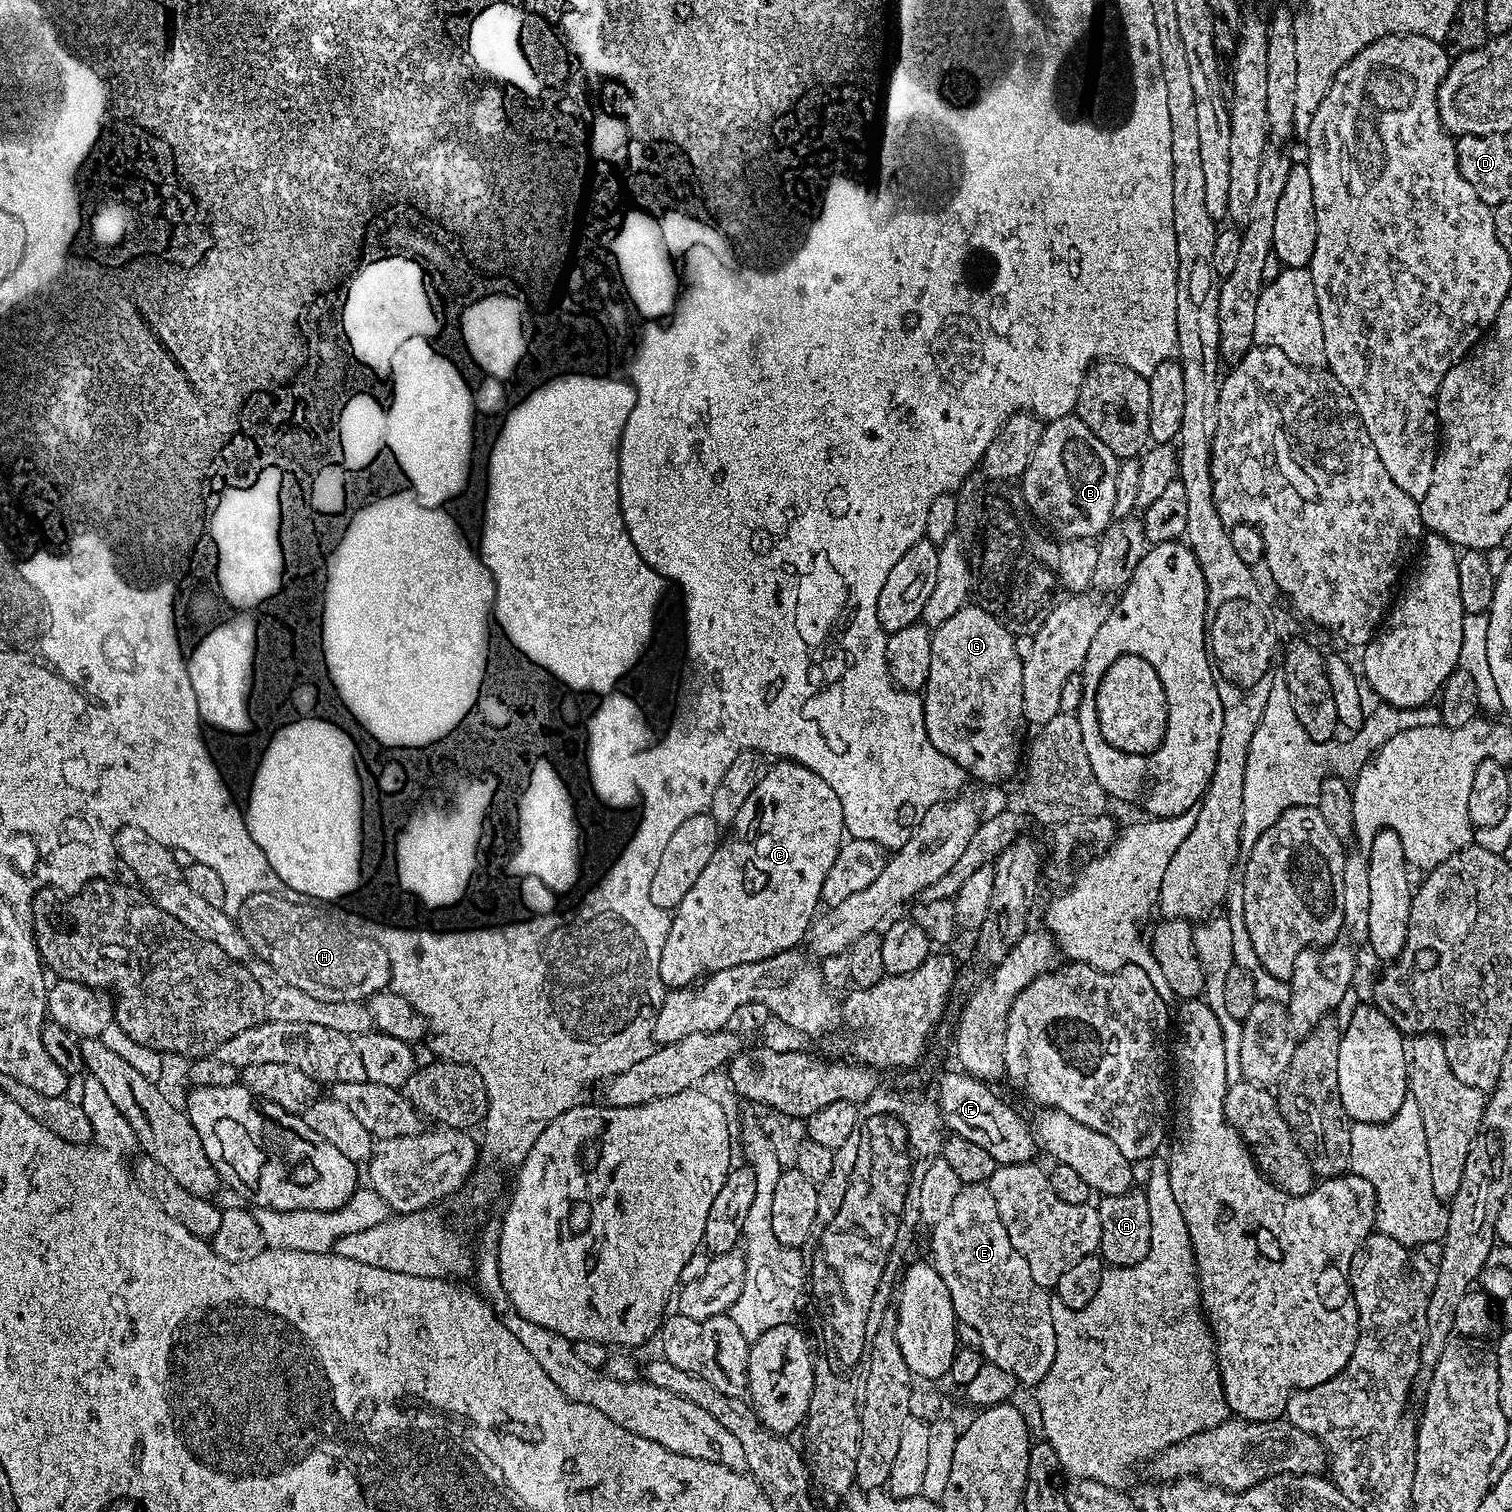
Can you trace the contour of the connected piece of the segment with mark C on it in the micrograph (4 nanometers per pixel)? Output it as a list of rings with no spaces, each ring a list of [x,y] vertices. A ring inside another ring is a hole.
[[[783,758],[777,760],[777,764],[769,772],[767,769],[761,775],[750,798],[746,798],[746,802],[742,802],[742,810],[738,810],[734,822],[727,829],[720,845],[716,847],[714,858],[710,858],[710,862],[706,862],[706,870],[702,870],[702,874],[698,874],[698,882],[694,882],[694,886],[690,886],[690,890],[686,890],[686,898],[682,898],[680,905],[671,913],[666,934],[666,946],[662,946],[662,958],[658,962],[658,974],[665,989],[686,988],[690,984],[703,980],[705,976],[711,976],[718,970],[726,970],[730,966],[742,966],[746,962],[765,960],[780,952],[791,952],[799,945],[796,944],[799,940],[801,943],[807,937],[812,921],[822,904],[820,898],[822,882],[826,882],[826,873],[829,872],[830,865],[834,863],[834,858],[838,858],[838,850],[846,839],[842,802],[838,802],[838,794],[834,794],[834,790],[830,790],[830,785],[822,782],[822,778],[818,778],[818,774],[814,774],[806,766],[793,760]]]

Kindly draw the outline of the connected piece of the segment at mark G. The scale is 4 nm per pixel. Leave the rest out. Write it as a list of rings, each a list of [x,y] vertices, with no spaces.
[[[966,606],[962,610],[958,610],[958,614],[954,614],[954,618],[946,618],[946,622],[942,622],[942,626],[938,626],[932,632],[932,649],[930,650],[930,674],[928,680],[924,683],[922,689],[922,699],[924,701],[924,721],[926,722],[926,734],[930,738],[930,742],[934,746],[934,750],[938,750],[942,754],[946,754],[946,758],[950,758],[954,762],[958,762],[958,766],[969,777],[972,776],[976,780],[981,780],[984,784],[1000,784],[1003,780],[1008,780],[1016,772],[1016,767],[1022,764],[1022,744],[1020,748],[1020,727],[1025,727],[1026,721],[1024,711],[1022,710],[1022,670],[1024,669],[1024,661],[1022,652],[1016,649],[1017,641],[1011,632],[1002,626],[1002,622],[998,622],[998,618],[994,618],[986,609],[979,606]]]

